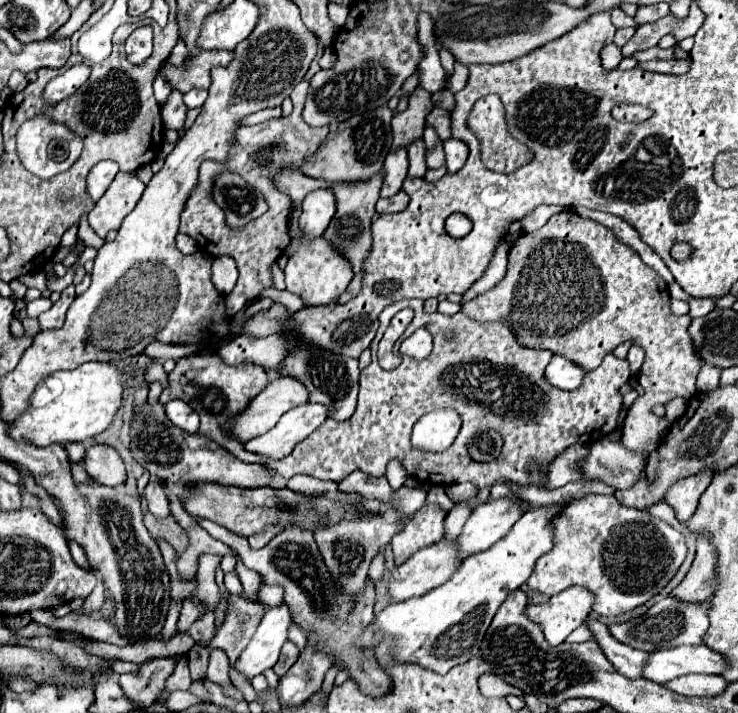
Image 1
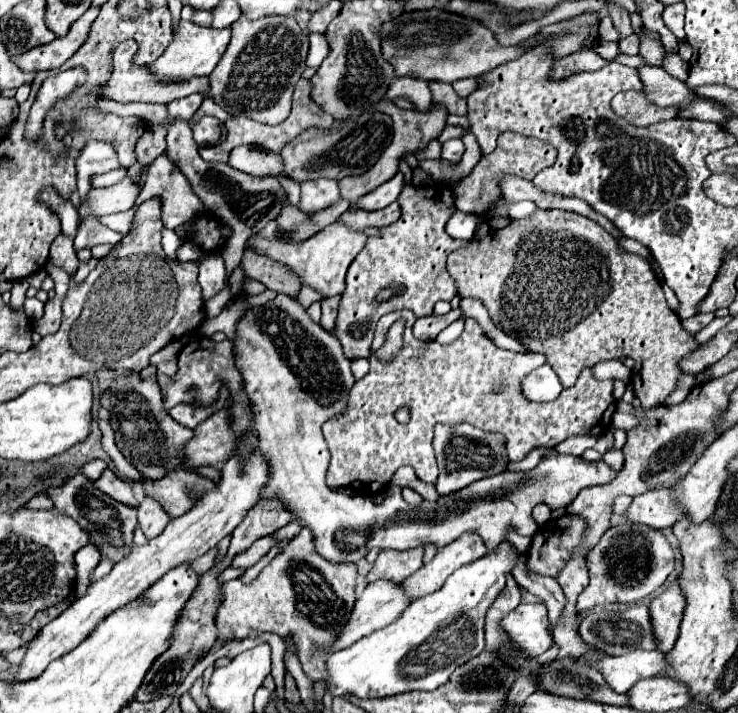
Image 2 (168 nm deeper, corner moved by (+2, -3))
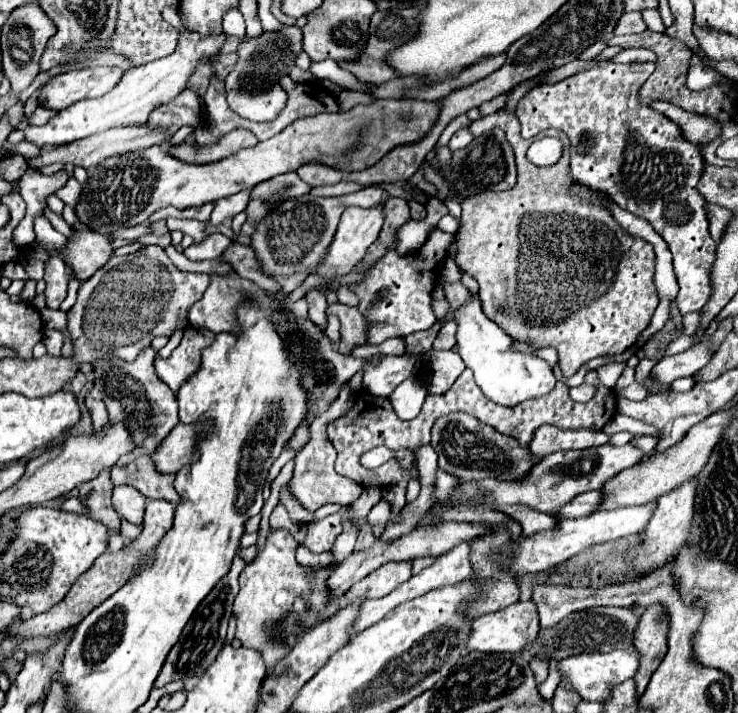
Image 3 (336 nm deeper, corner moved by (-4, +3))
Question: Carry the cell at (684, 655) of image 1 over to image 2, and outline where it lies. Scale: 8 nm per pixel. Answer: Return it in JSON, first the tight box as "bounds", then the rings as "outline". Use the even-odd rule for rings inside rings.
{"bounds":[590,651,670,693],"outline":[[[638,651],[620,657],[606,657],[606,661],[596,661],[590,665],[602,669],[608,685],[616,693],[630,691],[640,679],[660,677],[670,671],[666,653],[660,651]]]}

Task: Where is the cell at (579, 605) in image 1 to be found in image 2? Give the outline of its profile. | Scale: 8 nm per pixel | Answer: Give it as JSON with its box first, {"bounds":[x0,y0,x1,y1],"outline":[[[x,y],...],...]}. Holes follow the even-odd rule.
{"bounds":[502,601,554,657],"outline":[[[542,601],[518,605],[502,619],[502,629],[510,633],[510,639],[522,649],[522,653],[530,653],[532,657],[548,651],[554,645],[548,609]]]}

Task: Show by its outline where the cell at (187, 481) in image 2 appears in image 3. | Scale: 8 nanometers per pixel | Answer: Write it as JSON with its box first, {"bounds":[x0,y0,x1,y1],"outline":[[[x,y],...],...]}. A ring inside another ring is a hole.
{"bounds":[112,457,180,503],"outline":[[[136,457],[132,463],[112,467],[112,481],[114,485],[130,485],[138,489],[148,499],[166,499],[170,503],[178,503],[180,495],[172,487],[174,475],[160,475],[152,467],[152,459]]]}

